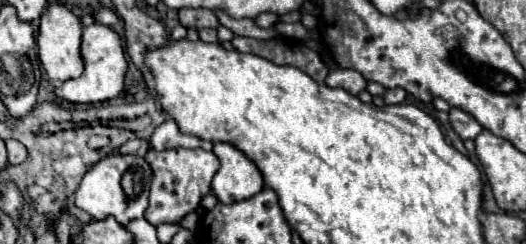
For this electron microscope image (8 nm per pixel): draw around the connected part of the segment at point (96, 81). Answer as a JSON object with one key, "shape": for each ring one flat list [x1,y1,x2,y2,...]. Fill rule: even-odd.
{"shape":[[92,23,82,31,80,55,84,61,82,75,64,81,60,87,54,87,54,95,68,103,100,103,100,101,114,99,124,89,124,73,128,67,120,37,110,27]]}

